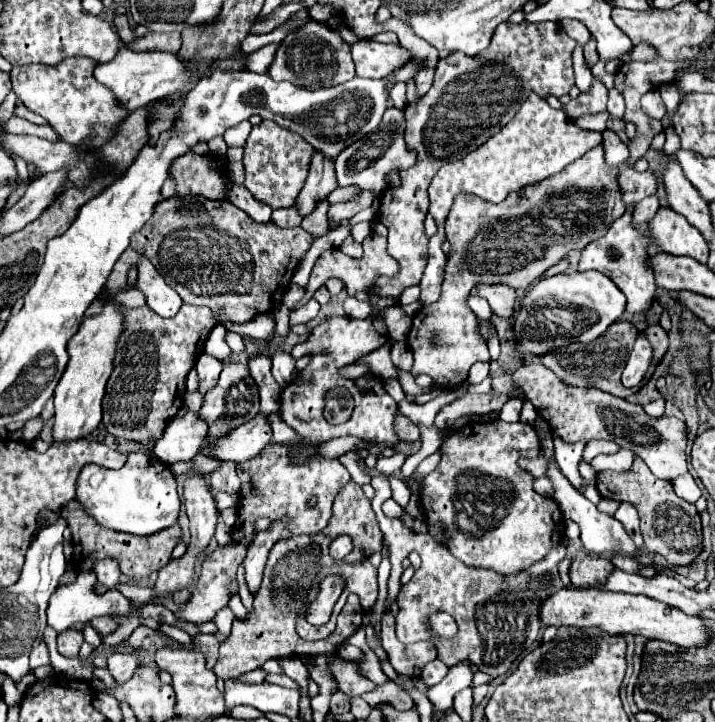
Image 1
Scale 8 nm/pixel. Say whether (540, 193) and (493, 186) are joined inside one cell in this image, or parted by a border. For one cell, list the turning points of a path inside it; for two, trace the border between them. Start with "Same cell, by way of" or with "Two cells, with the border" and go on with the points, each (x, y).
Two cells, with the border (467, 193), (479, 196), (486, 202), (499, 204), (506, 199), (510, 192), (539, 183), (539, 181), (548, 179), (558, 172)

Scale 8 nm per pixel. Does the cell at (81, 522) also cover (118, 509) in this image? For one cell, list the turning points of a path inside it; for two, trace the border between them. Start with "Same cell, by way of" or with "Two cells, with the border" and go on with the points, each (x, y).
Two cells, with the border (76, 499), (82, 503), (85, 511), (93, 519), (96, 519), (100, 526), (115, 530), (116, 532), (146, 537), (177, 524)

